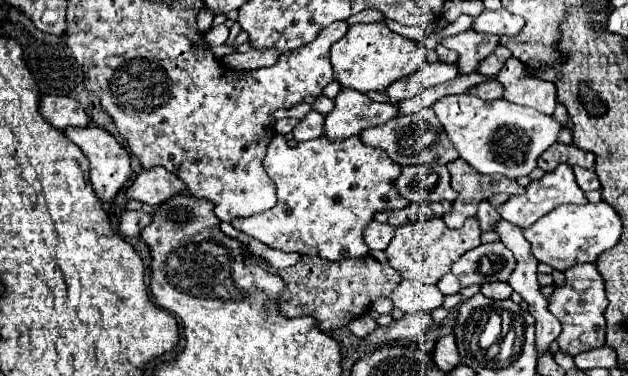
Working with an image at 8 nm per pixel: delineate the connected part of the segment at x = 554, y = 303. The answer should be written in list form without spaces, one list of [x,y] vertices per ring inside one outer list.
[[[574,264],[564,272],[564,284],[554,286],[552,296],[548,296],[550,312],[560,320],[562,334],[558,336],[558,346],[562,352],[576,356],[586,350],[604,346],[606,340],[606,320],[604,310],[608,306],[602,274],[596,264]]]

